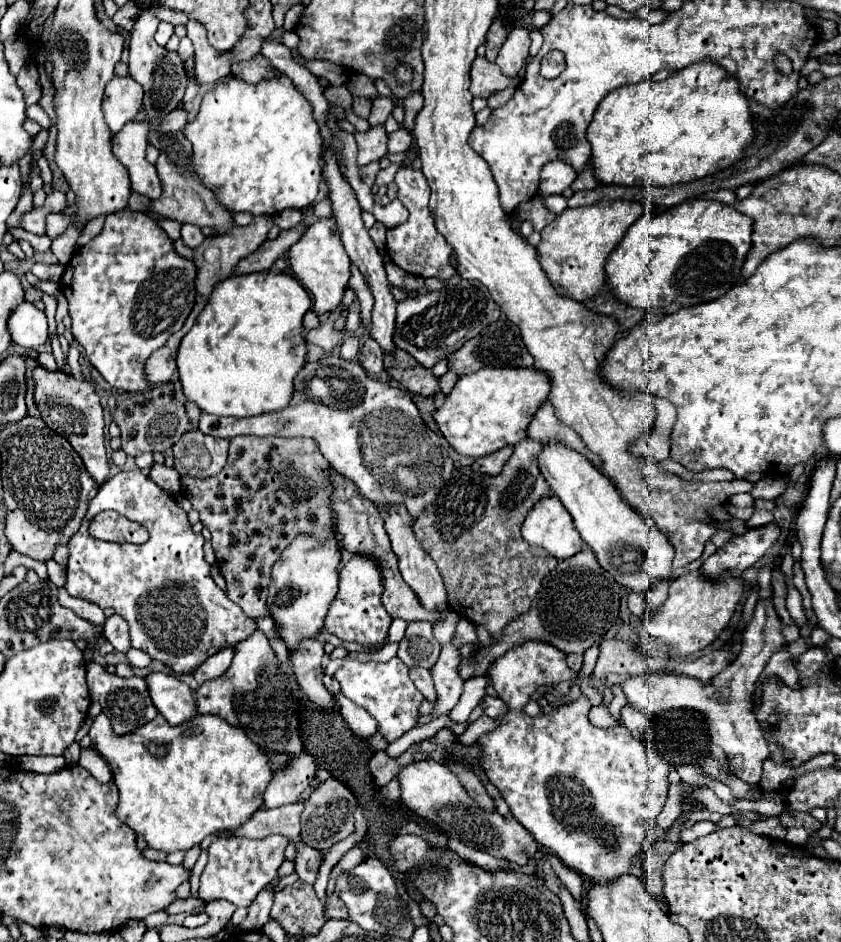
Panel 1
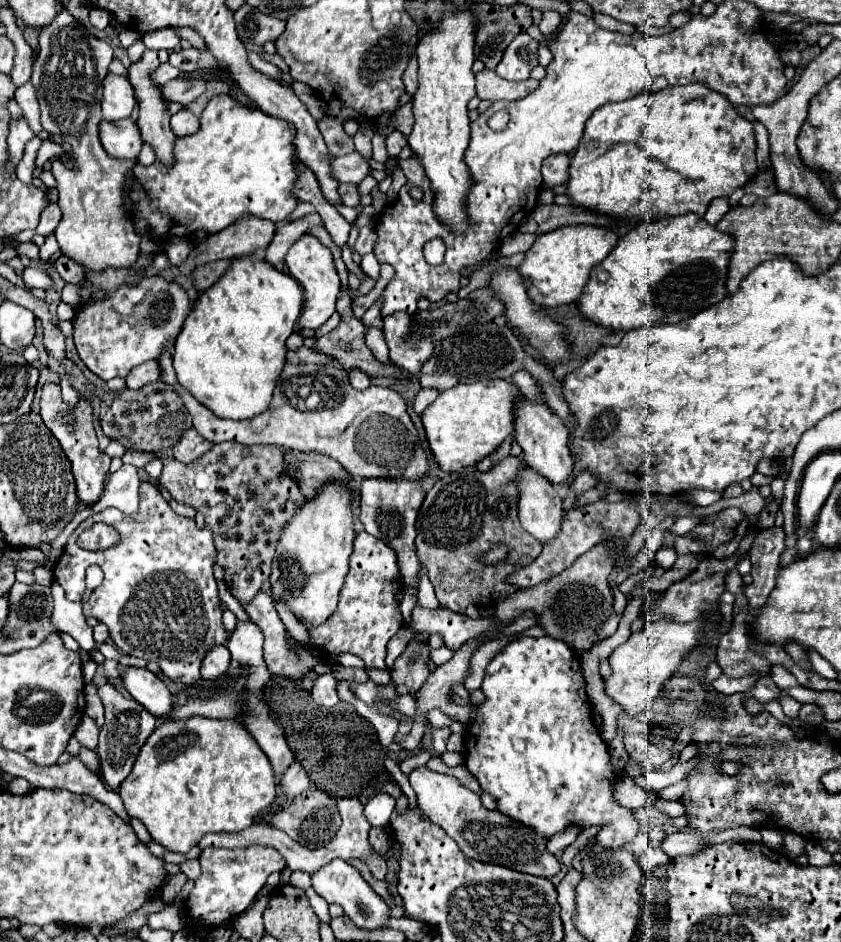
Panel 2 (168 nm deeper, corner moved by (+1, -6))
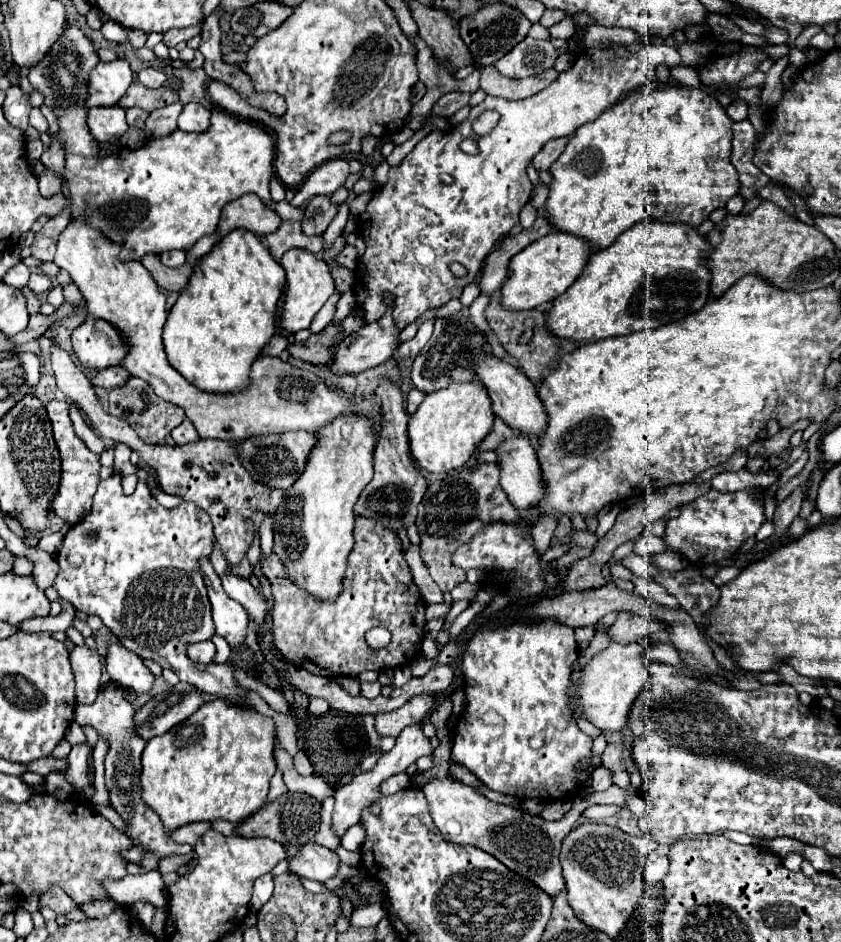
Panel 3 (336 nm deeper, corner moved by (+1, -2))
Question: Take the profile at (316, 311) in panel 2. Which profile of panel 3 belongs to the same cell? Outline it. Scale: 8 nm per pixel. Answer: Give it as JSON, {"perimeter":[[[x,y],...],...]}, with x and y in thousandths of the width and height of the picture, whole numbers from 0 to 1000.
{"perimeter":[[[352,263],[352,265],[342,265],[338,270],[338,274],[333,276],[333,280],[340,287],[340,308],[338,308],[338,318],[333,323],[333,346],[345,350],[345,352],[357,352],[361,348],[369,348],[376,331],[385,325],[385,321],[392,316],[392,312],[397,310],[397,295],[392,291],[390,280],[376,272],[369,265],[361,263]]]}

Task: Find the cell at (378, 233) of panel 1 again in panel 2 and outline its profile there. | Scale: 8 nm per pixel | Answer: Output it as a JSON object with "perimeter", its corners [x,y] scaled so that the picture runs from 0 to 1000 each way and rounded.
{"perimeter":[[[430,240],[428,242],[428,248],[426,248],[426,255],[421,259],[421,265],[433,272],[438,268],[445,265],[445,257],[447,257],[447,244],[442,240]]]}

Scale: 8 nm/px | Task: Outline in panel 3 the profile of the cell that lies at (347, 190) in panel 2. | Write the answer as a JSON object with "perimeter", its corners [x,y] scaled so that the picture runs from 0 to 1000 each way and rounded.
{"perimeter":[[[373,208],[364,219],[364,229],[359,234],[361,248],[383,248],[395,231],[402,227],[402,217],[392,208]]]}

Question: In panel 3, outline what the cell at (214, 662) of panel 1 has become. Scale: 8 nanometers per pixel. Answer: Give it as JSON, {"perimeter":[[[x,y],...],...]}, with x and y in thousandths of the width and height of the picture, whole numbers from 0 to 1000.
{"perimeter":[[[247,679],[247,682],[235,682],[228,684],[224,688],[224,699],[228,699],[228,703],[238,703],[238,705],[252,705],[257,696],[257,686]]]}

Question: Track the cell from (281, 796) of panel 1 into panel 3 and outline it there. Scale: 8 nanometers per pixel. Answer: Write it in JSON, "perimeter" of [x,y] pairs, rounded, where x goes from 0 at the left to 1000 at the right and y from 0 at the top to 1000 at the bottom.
{"perimeter":[[[354,796],[354,800],[350,803],[350,813],[352,813],[352,817],[354,817],[357,824],[369,824],[371,822],[371,813],[369,813],[361,796]]]}

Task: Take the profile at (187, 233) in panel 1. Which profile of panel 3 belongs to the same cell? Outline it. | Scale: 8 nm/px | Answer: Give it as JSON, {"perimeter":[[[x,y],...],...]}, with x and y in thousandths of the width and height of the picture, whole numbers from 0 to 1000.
{"perimeter":[[[200,265],[200,268],[193,268],[190,270],[195,282],[202,282],[202,285],[212,285],[221,278],[221,270],[216,265]]]}

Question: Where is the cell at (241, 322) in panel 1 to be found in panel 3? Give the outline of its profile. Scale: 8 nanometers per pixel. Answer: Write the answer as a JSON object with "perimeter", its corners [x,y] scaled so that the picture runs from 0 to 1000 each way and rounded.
{"perimeter":[[[278,244],[233,282],[228,299],[216,308],[195,346],[200,384],[235,414],[283,418],[300,408],[297,393],[328,355],[331,323],[338,314],[340,289],[295,244]]]}

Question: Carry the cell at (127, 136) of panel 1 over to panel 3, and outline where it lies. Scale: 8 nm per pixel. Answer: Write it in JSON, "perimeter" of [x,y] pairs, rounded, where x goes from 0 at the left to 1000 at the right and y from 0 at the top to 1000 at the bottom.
{"perimeter":[[[143,113],[107,115],[105,136],[117,151],[138,151],[147,142],[147,138],[152,138],[150,117]]]}

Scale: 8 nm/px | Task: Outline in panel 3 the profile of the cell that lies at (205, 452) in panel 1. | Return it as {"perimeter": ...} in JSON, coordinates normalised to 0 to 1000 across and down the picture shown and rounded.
{"perimeter":[[[221,444],[212,454],[205,456],[205,465],[209,471],[226,471],[226,469],[233,469],[238,463],[235,463],[233,454],[228,452],[228,448]]]}

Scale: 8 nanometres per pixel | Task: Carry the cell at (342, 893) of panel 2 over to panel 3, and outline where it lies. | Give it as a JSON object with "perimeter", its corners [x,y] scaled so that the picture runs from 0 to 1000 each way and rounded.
{"perimeter":[[[364,896],[354,909],[345,911],[345,926],[352,926],[354,930],[383,938],[390,932],[397,932],[402,921],[404,921],[404,911],[400,909],[400,904],[378,896]]]}

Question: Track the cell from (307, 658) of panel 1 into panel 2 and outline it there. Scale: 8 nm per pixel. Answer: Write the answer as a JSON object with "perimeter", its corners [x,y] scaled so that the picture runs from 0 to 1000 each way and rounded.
{"perimeter":[[[312,628],[312,631],[304,631],[302,639],[295,641],[295,643],[288,643],[295,652],[295,656],[312,669],[314,673],[314,703],[319,707],[319,711],[323,715],[331,715],[331,718],[338,718],[338,720],[347,720],[347,722],[359,722],[361,715],[373,709],[378,703],[383,703],[380,696],[376,696],[369,688],[361,688],[361,686],[352,686],[352,690],[345,690],[345,679],[340,679],[340,665],[335,662],[328,645],[326,645],[326,639],[323,635]]]}

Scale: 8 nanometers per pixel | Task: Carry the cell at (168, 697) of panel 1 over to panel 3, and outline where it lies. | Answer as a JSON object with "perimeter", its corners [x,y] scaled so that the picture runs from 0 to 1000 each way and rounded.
{"perimeter":[[[131,684],[126,696],[126,711],[136,724],[162,737],[176,737],[183,728],[183,715],[174,709],[169,699],[143,684]]]}

